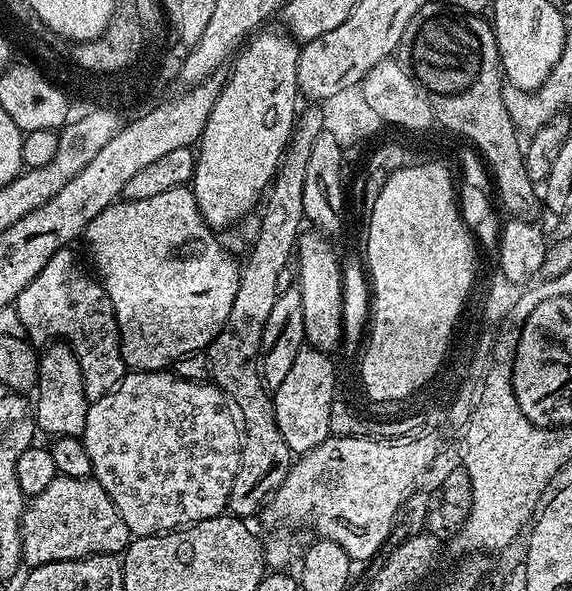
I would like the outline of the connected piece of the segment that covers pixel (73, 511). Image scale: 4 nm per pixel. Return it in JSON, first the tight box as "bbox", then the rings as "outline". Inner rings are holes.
{"bbox":[19,476,133,567],"outline":[[[55,476],[41,495],[26,502],[19,524],[22,564],[27,567],[92,557],[98,553],[122,554],[131,544],[133,535],[125,527],[125,519],[113,507],[113,499],[91,477],[73,479]]]}

